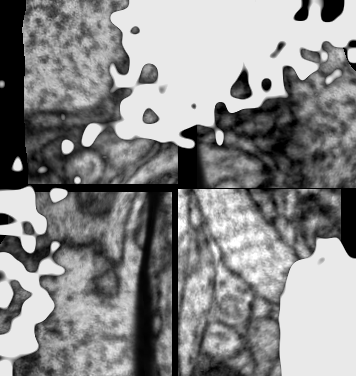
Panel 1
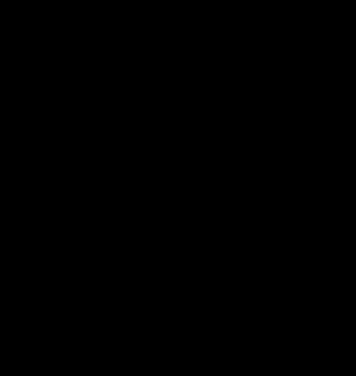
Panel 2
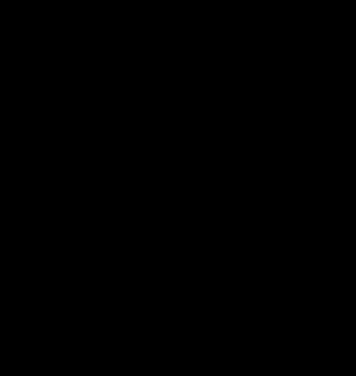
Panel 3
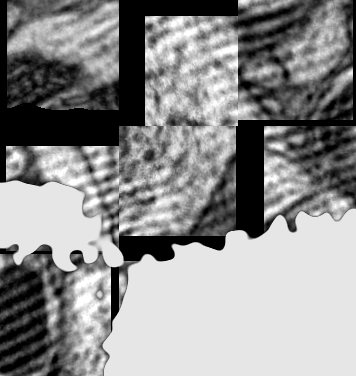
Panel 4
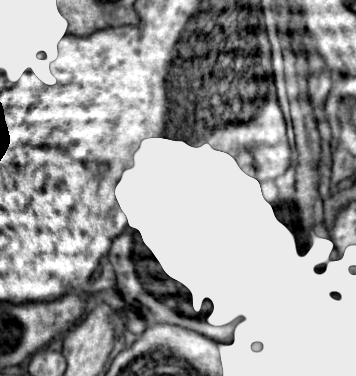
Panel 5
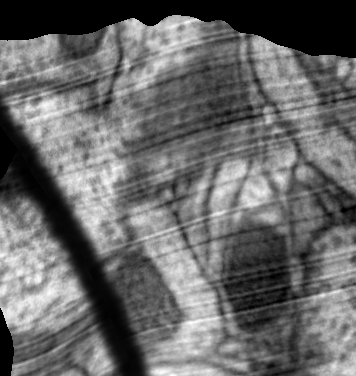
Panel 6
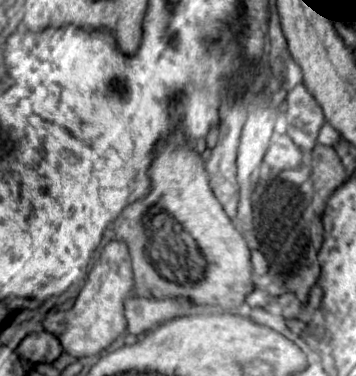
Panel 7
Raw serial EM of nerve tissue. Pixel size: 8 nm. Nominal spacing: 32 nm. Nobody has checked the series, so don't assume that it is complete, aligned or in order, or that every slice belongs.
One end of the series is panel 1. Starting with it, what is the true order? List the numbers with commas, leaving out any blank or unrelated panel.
1, 7, 6, 4, 5

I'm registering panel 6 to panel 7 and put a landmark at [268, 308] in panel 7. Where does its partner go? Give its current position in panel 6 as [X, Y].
[234, 354]

